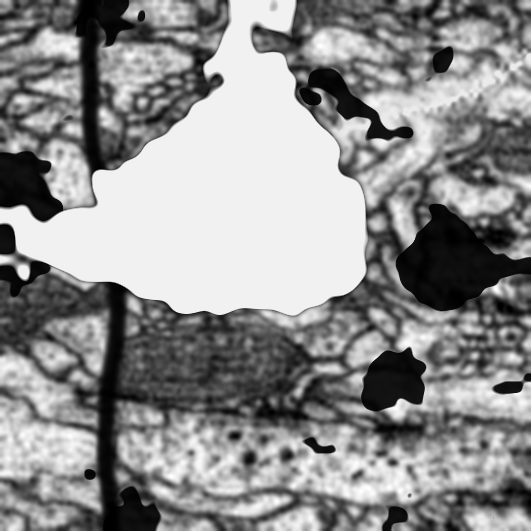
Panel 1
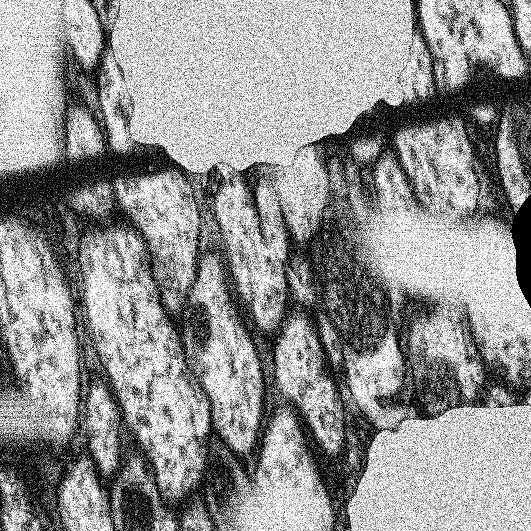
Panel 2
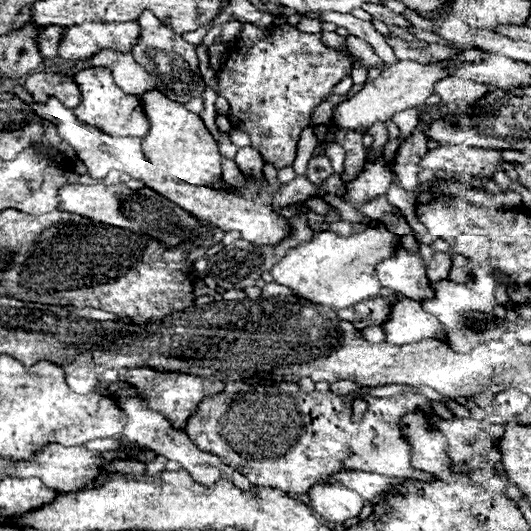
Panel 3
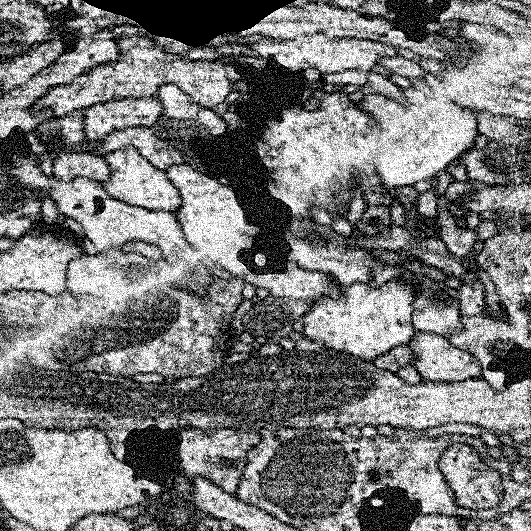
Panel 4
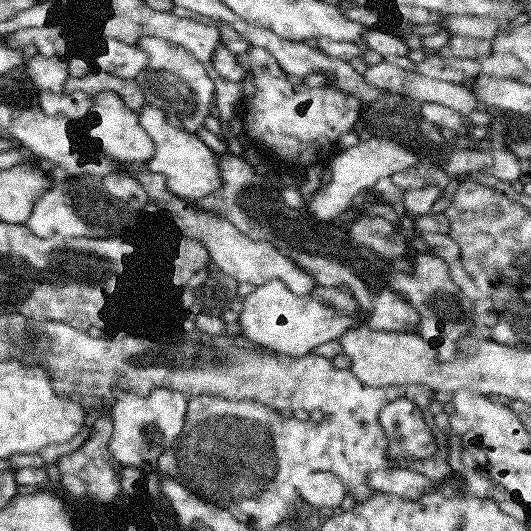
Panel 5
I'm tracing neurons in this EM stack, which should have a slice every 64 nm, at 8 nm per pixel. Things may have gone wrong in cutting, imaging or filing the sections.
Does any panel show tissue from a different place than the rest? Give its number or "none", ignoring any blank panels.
2

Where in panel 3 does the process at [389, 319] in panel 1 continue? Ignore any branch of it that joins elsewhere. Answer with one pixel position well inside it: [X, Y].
[406, 273]

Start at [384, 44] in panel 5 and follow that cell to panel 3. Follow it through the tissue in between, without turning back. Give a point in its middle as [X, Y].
[383, 14]

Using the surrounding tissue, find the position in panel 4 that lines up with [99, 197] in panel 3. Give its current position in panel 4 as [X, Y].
[114, 272]

